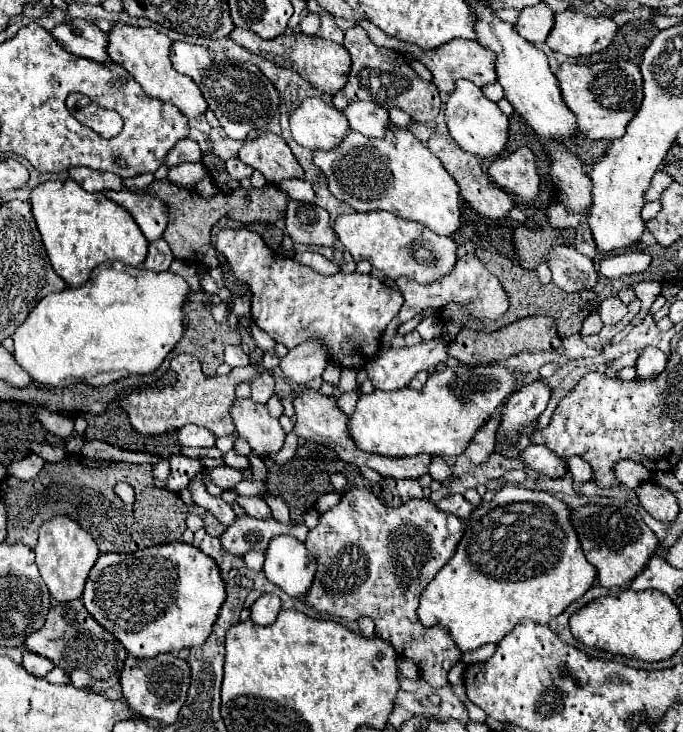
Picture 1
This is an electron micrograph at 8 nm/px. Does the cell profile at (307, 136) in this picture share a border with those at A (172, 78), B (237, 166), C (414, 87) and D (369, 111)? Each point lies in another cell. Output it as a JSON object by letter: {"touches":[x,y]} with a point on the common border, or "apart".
{"A":"apart","B":"apart","C":{"touches":[336,107]},"D":{"touches":[346,119]}}

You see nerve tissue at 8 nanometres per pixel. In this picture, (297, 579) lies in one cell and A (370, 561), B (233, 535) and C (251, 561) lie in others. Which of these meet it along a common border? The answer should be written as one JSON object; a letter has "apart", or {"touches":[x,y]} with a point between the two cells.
{"A":{"touches":[315,567]},"B":{"touches":[281,534]},"C":{"touches":[263,562]}}

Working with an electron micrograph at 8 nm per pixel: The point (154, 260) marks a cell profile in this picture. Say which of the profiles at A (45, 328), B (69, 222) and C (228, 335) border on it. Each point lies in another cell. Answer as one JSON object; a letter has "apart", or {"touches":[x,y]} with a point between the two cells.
{"A":{"touches":[154,270]},"B":{"touches":[146,254]},"C":"apart"}

